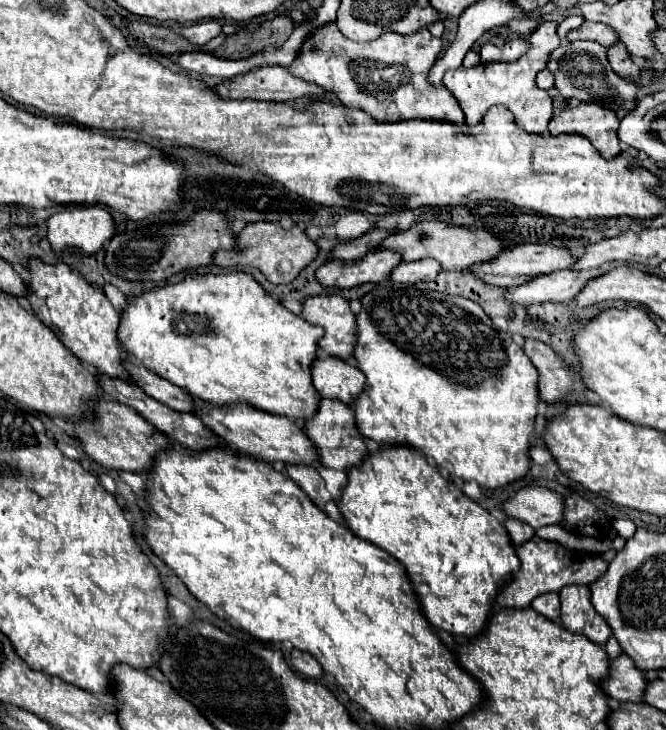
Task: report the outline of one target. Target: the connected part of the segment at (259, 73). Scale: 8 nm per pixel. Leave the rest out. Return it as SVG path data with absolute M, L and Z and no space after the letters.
M273 64L273 66L259 66L255 70L249 70L247 74L239 74L235 78L223 80L213 88L221 98L249 98L249 100L265 100L265 102L287 102L295 98L323 98L327 94L325 88L317 86L315 82L307 82L295 74L289 74L285 66Z

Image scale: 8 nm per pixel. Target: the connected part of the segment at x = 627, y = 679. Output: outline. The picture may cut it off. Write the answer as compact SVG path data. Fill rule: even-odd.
M621 654L617 660L611 662L611 674L601 684L607 696L619 702L643 702L643 694L647 690L647 676L643 670L635 666L635 662Z

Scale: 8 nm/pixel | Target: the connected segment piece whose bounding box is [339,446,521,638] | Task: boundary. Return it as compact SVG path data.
M409 446L379 450L367 456L363 464L353 468L347 476L349 484L343 488L339 510L353 534L373 542L403 562L413 586L417 588L423 614L435 628L453 636L479 636L489 622L495 596L503 590L511 576L521 572L521 560L505 526L477 502L467 498L451 480L443 478L435 466L427 464L425 458L419 456L417 450L409 450Z

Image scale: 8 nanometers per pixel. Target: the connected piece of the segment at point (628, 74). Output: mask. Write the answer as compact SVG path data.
M619 42L619 46L611 46L609 50L607 50L607 56L609 56L609 64L611 64L611 68L621 76L621 78L639 78L639 74L641 74L641 70L639 70L639 66L633 62L633 58L631 58L631 54L625 50L625 46L621 46L621 42Z

